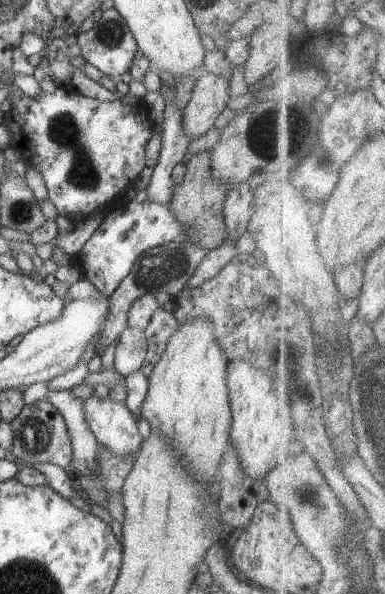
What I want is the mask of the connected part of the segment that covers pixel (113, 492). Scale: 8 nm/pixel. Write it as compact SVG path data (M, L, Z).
M98 444L99 474L91 478L73 476L77 488L90 502L103 506L113 520L124 521L122 486L131 472L133 458L116 457L111 451Z

